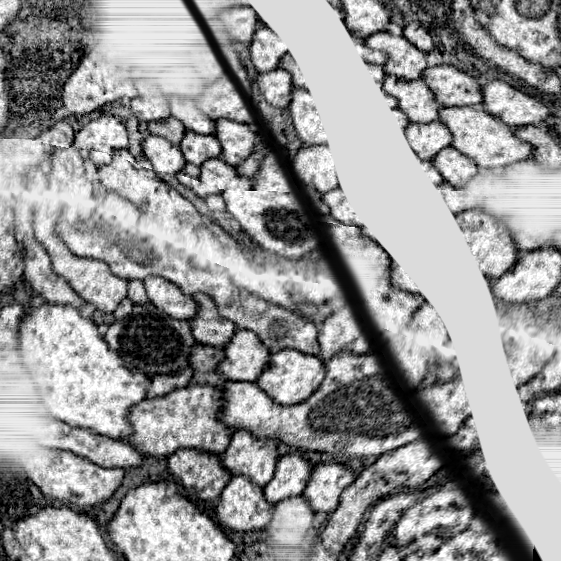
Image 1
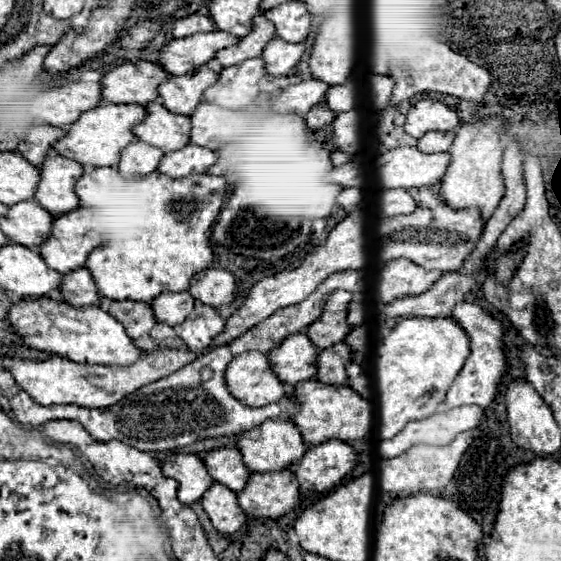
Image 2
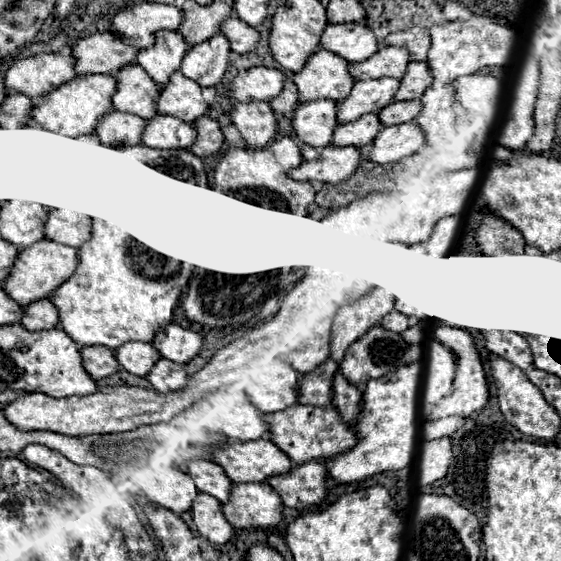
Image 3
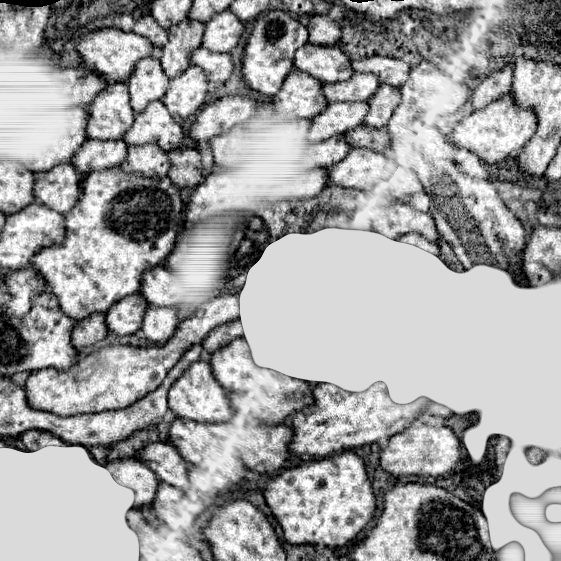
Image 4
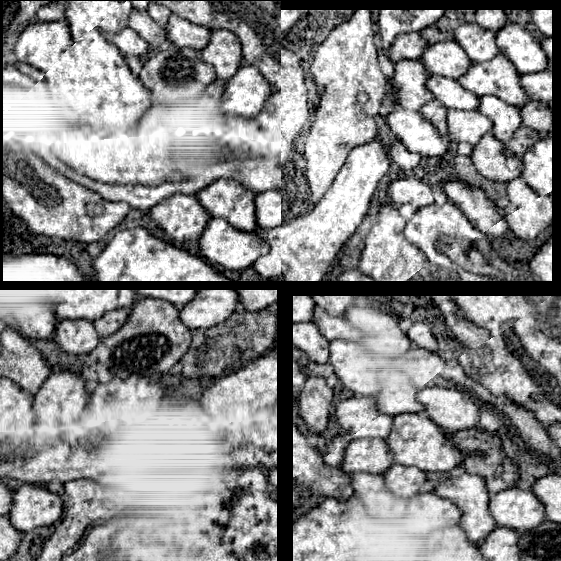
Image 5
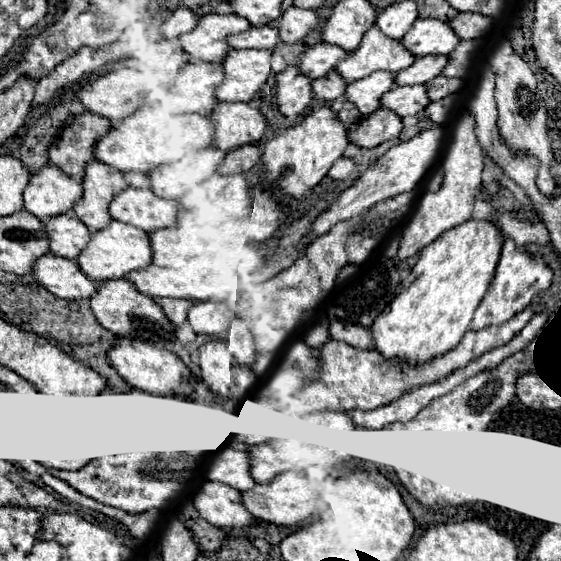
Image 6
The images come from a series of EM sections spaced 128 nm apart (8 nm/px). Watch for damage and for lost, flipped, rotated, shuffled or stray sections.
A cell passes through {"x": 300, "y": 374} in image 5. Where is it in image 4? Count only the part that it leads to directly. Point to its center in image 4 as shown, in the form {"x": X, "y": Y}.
{"x": 217, "y": 119}

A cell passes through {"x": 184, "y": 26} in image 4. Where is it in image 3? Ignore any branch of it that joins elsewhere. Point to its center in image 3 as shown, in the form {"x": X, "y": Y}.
{"x": 202, "y": 24}

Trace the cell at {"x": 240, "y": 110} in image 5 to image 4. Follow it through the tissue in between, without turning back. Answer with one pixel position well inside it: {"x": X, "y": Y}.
{"x": 239, "y": 367}

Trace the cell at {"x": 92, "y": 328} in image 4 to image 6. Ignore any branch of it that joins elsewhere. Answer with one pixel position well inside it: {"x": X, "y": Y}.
{"x": 175, "y": 308}

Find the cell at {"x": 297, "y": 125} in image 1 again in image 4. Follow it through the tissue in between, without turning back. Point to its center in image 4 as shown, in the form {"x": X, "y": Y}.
{"x": 185, "y": 96}

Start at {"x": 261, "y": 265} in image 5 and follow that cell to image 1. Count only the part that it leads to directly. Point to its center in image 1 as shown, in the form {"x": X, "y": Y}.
{"x": 292, "y": 518}

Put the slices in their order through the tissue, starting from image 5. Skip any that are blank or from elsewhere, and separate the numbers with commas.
5, 6, 1, 2, 3, 4

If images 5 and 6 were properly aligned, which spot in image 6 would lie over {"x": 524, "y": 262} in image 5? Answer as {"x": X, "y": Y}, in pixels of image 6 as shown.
{"x": 321, "y": 202}

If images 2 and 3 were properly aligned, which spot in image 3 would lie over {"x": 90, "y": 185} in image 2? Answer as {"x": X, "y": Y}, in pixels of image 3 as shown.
{"x": 71, "y": 226}

